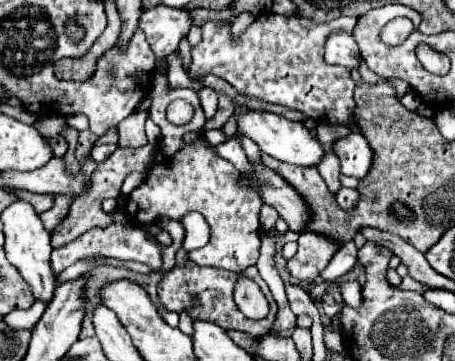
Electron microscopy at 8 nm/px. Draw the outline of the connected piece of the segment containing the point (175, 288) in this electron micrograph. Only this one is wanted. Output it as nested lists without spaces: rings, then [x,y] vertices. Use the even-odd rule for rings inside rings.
[[[188,260],[184,266],[176,266],[174,270],[170,270],[170,272],[162,278],[162,282],[160,282],[160,286],[158,286],[158,296],[160,296],[160,302],[166,306],[166,310],[172,310],[172,312],[176,310],[176,312],[180,312],[182,308],[186,308],[188,314],[190,314],[194,320],[196,320],[196,318],[200,318],[200,320],[210,320],[210,322],[216,322],[218,326],[222,326],[224,330],[240,330],[240,332],[246,332],[246,334],[250,334],[250,336],[254,336],[254,338],[260,338],[260,336],[268,334],[270,328],[272,328],[274,316],[276,316],[276,302],[274,302],[274,298],[272,298],[268,286],[266,286],[266,282],[260,278],[256,266],[250,266],[250,268],[246,268],[244,272],[236,274],[236,272],[228,272],[228,270],[216,270],[216,268],[208,268],[208,266],[198,266],[198,264],[194,264],[194,262]],[[240,276],[246,276],[246,278],[254,280],[254,282],[260,286],[260,290],[264,292],[264,296],[268,298],[268,302],[270,302],[270,314],[268,314],[264,320],[250,320],[250,318],[246,318],[246,316],[238,310],[238,306],[236,306],[236,302],[234,302],[234,298],[232,298],[232,292],[234,292],[234,284],[238,282]],[[194,294],[196,294],[198,300],[200,300],[200,306],[198,306],[198,308],[192,306],[192,296],[194,296]]]

